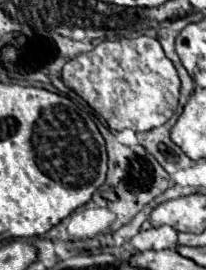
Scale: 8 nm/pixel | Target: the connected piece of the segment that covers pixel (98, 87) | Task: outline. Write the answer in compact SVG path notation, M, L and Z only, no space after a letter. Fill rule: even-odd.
M136 37L136 39L118 39L118 41L102 41L92 51L82 53L70 61L66 61L62 69L62 81L66 87L76 91L100 117L106 119L108 127L114 131L130 127L132 131L150 131L154 127L164 125L178 107L180 95L180 79L172 65L172 61L164 55L158 39L152 37Z

